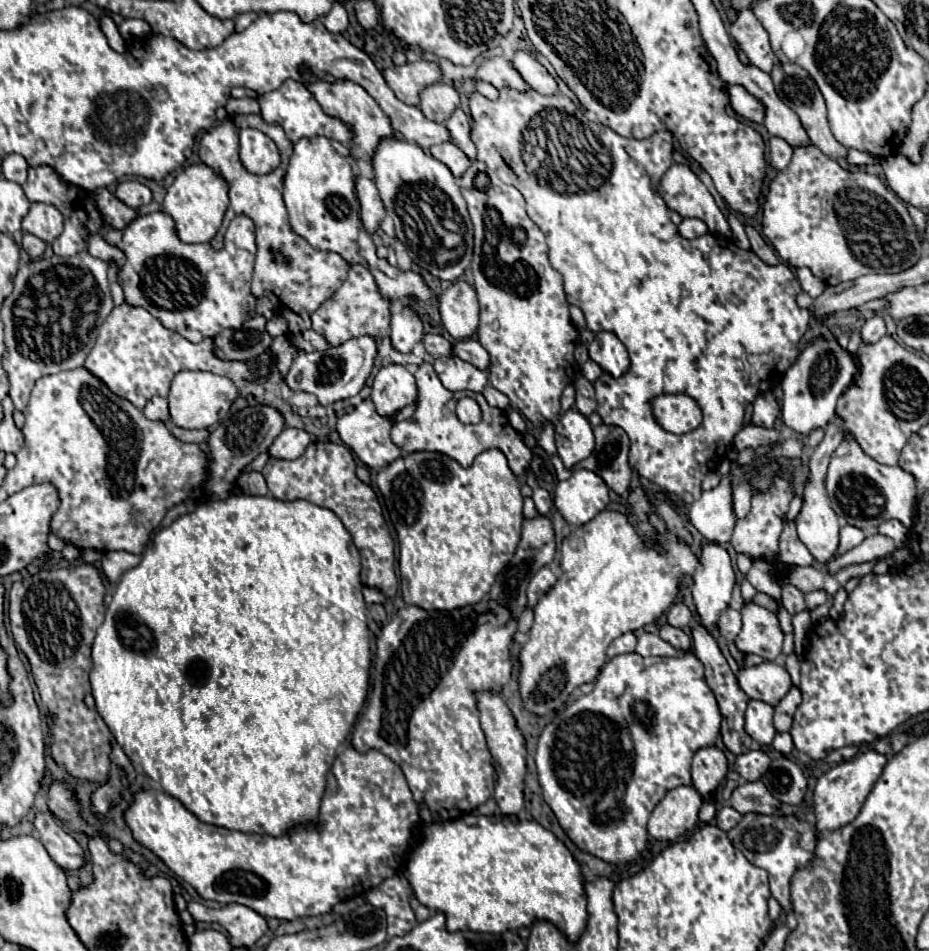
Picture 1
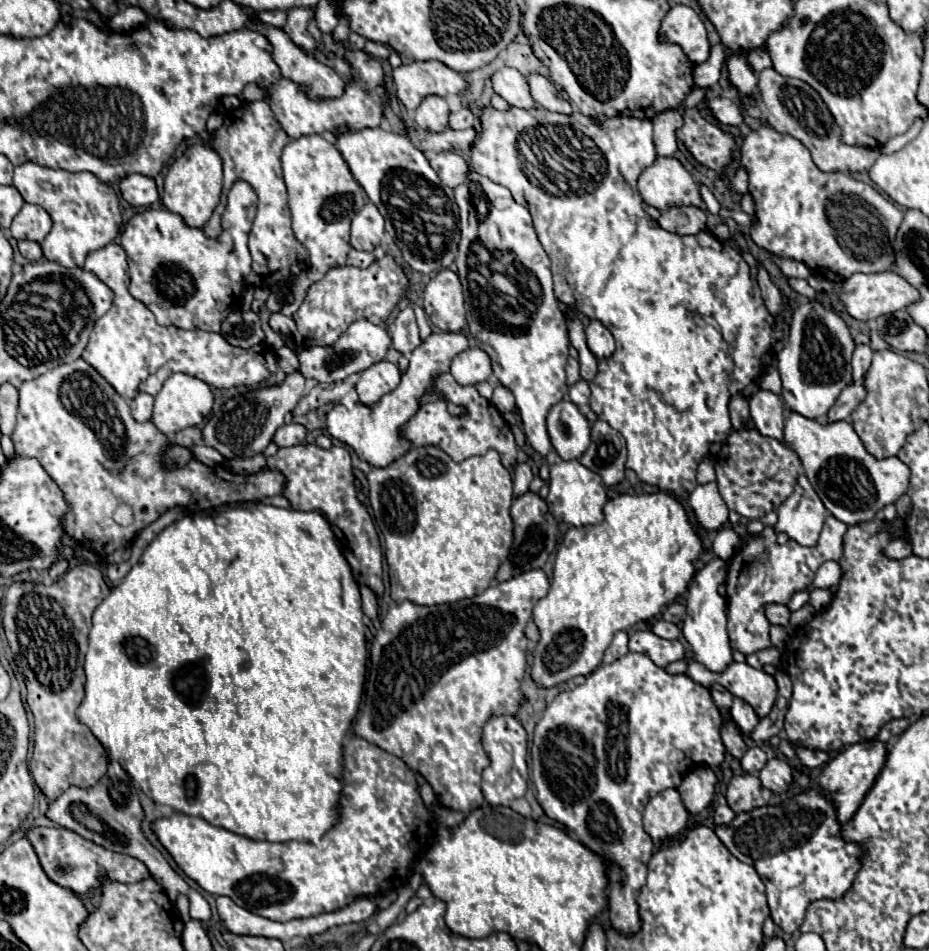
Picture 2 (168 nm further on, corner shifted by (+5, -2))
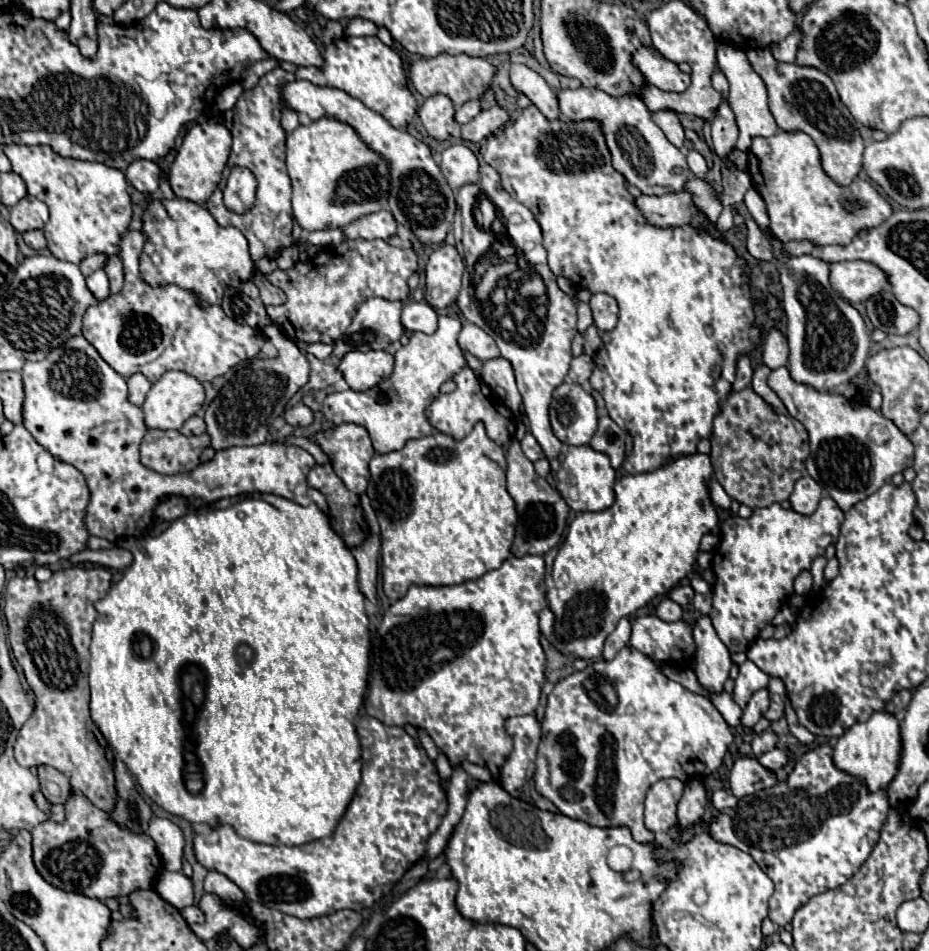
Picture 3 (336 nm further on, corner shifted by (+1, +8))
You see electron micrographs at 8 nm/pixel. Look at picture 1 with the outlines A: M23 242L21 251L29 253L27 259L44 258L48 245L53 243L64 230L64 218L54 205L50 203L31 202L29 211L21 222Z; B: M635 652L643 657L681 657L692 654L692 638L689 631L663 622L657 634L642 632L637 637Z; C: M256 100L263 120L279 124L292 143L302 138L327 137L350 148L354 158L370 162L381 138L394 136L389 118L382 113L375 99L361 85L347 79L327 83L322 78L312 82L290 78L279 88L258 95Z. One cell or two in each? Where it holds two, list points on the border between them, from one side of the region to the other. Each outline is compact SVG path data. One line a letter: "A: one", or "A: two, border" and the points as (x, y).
A: two, border (23, 233), (29, 232), (34, 234), (47, 245)
B: two, border (657, 634), (677, 648), (682, 650), (691, 649)
C: two, border (304, 82), (304, 86), (326, 113), (339, 117), (351, 126), (351, 148)

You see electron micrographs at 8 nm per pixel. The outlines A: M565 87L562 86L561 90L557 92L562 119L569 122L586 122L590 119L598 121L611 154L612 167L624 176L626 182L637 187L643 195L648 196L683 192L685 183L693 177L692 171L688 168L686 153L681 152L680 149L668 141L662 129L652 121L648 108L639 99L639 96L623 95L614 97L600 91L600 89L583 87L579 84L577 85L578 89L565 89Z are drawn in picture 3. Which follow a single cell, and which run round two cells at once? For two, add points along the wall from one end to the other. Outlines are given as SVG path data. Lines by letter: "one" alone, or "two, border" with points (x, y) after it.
A: one

